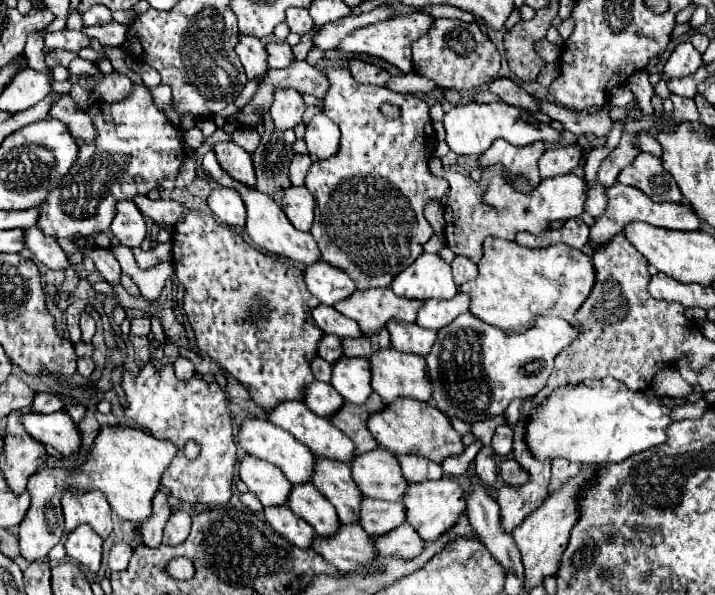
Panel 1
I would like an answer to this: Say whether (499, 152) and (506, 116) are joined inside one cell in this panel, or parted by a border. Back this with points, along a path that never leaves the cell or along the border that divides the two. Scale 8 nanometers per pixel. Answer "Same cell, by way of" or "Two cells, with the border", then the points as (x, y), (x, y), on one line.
Two cells, with the border (480, 156), (492, 146), (496, 139), (505, 139), (508, 143), (518, 147), (525, 147), (537, 142), (544, 142), (545, 144)

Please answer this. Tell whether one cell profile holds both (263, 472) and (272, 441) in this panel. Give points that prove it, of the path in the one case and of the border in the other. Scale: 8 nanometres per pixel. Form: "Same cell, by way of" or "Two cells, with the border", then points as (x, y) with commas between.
Two cells, with the border (247, 454), (276, 465), (293, 485)

